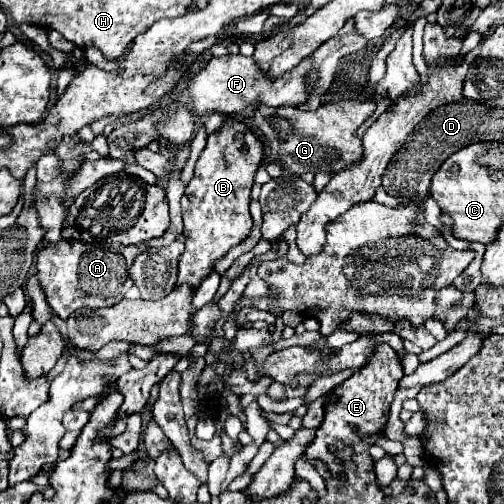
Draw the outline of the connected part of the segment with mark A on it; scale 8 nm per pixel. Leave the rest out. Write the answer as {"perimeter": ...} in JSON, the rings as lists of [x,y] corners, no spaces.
{"perimeter":[[[71,240],[41,248],[41,252],[37,254],[37,276],[51,310],[65,320],[79,308],[105,308],[121,302],[125,292],[133,286],[129,270],[139,252],[141,246],[123,246],[105,240],[91,244]]]}

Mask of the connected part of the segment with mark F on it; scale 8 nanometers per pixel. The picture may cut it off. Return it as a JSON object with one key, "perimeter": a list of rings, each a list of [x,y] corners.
{"perimeter":[[[221,56],[221,58],[211,58],[207,66],[189,78],[187,82],[187,92],[191,96],[193,104],[193,114],[195,116],[207,116],[211,112],[219,112],[223,116],[237,114],[243,106],[251,102],[261,102],[267,106],[297,106],[307,100],[307,88],[305,88],[305,74],[311,70],[311,62],[303,60],[295,70],[289,70],[283,74],[279,80],[269,80],[263,70],[255,64],[253,58],[247,56]]]}

